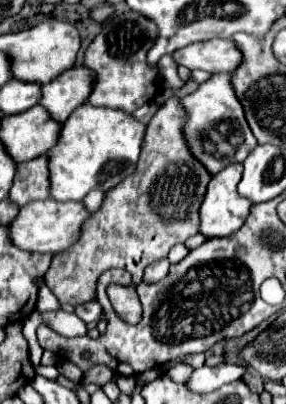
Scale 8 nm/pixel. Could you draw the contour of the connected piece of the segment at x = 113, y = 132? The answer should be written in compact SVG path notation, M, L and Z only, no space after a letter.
M81 104L65 122L59 142L49 150L51 196L55 200L83 200L91 190L111 190L135 172L145 138L145 124L131 114Z

